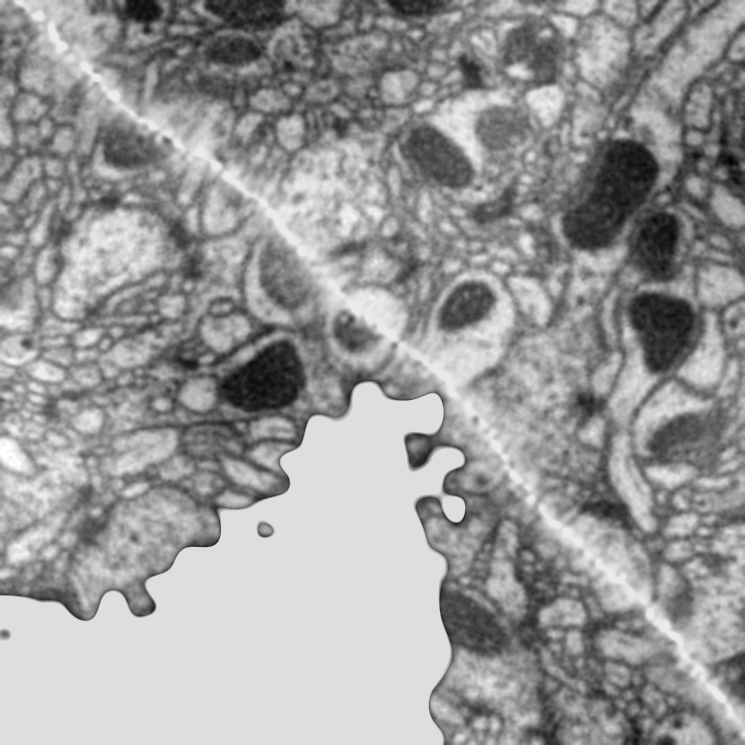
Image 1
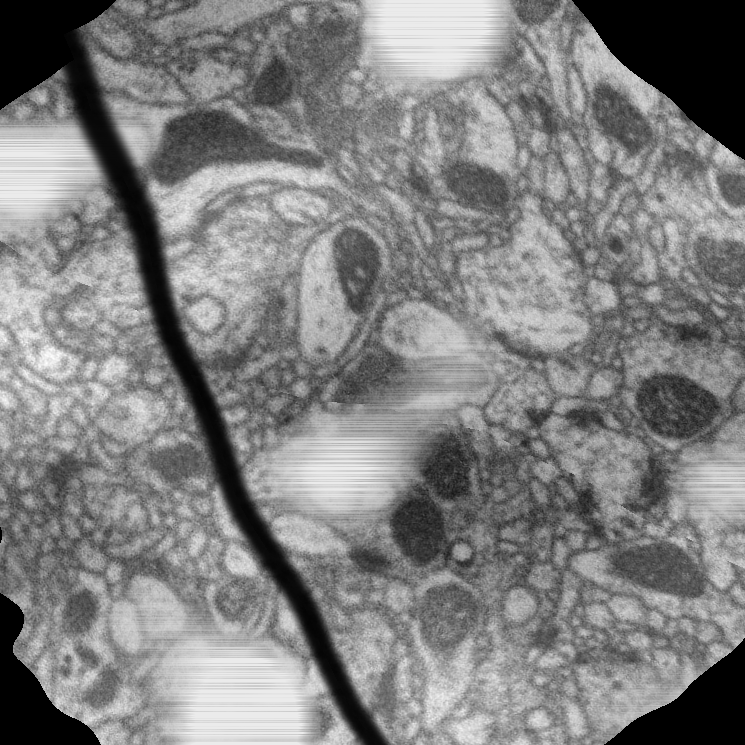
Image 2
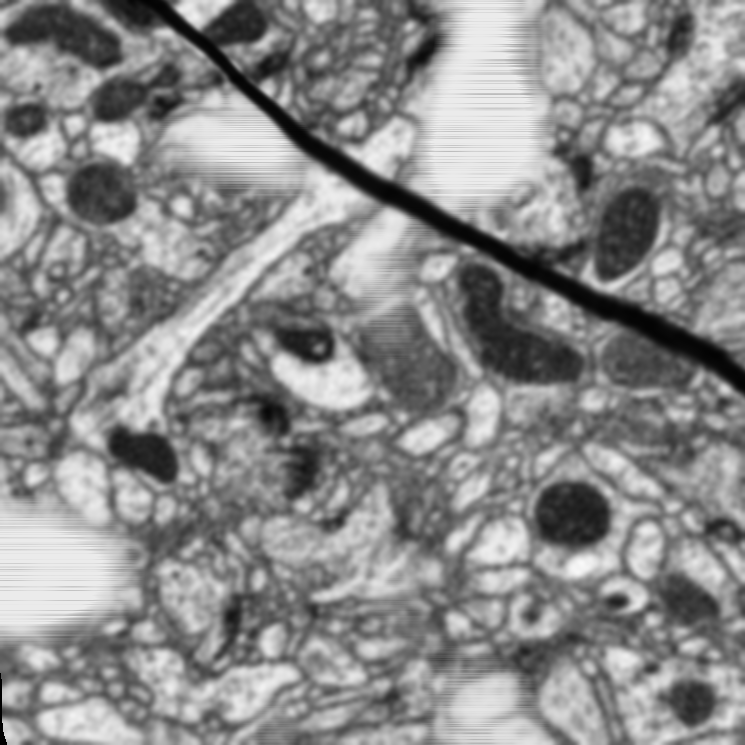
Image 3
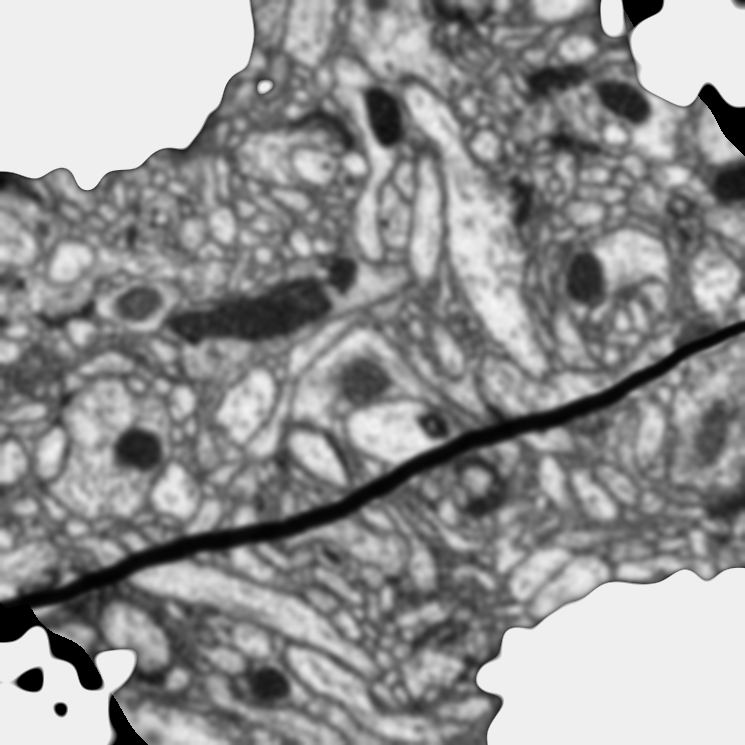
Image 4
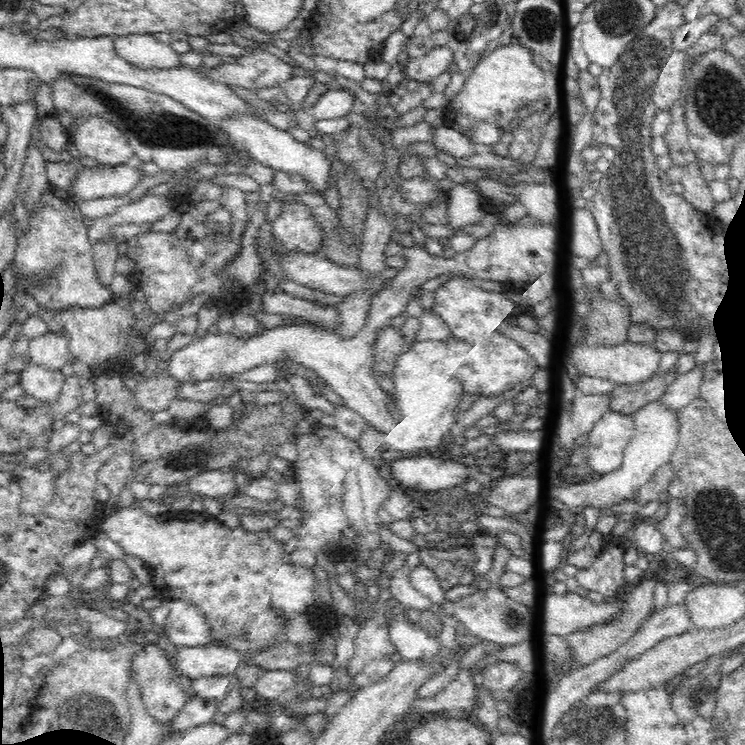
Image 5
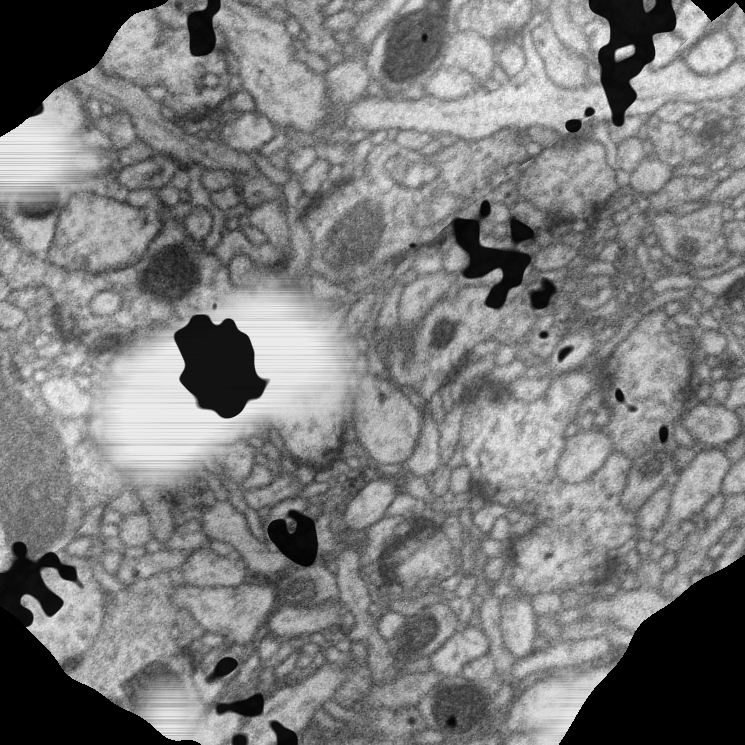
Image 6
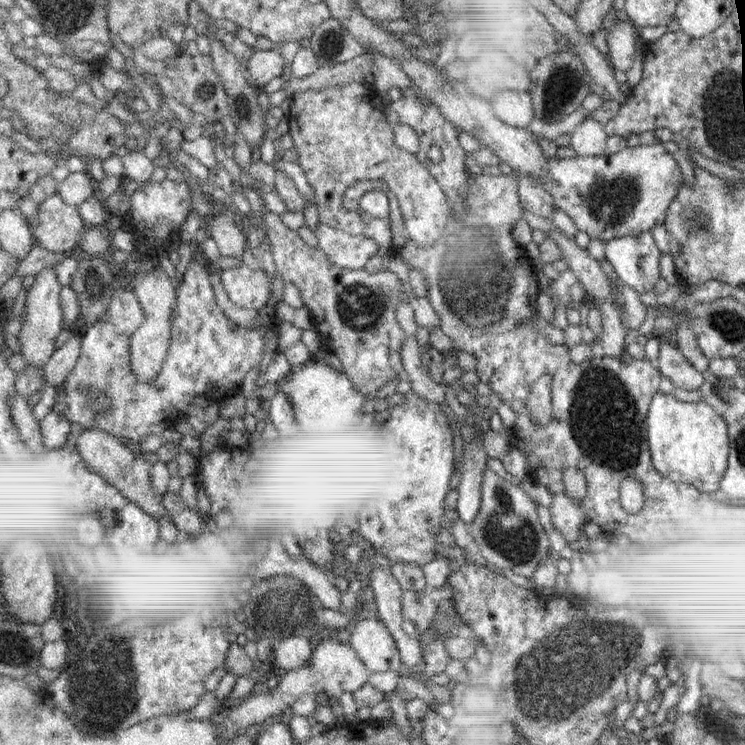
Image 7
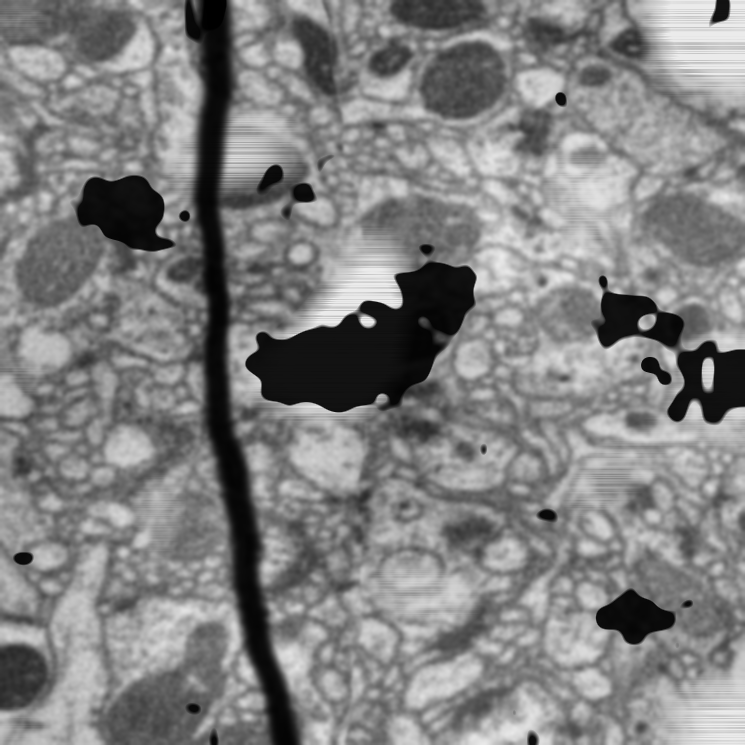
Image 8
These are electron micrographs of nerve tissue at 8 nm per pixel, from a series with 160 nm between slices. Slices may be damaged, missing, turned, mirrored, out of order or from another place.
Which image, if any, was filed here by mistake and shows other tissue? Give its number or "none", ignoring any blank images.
none

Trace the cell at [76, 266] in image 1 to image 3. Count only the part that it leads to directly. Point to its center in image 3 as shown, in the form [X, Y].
[544, 225]

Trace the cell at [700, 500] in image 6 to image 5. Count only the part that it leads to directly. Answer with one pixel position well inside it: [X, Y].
[194, 662]

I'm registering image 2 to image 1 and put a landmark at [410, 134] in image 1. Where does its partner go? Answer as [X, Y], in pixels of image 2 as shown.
[516, 206]

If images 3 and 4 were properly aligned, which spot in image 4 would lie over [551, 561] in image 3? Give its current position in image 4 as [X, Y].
[130, 504]

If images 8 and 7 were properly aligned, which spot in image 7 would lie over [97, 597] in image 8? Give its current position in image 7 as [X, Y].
[232, 712]

